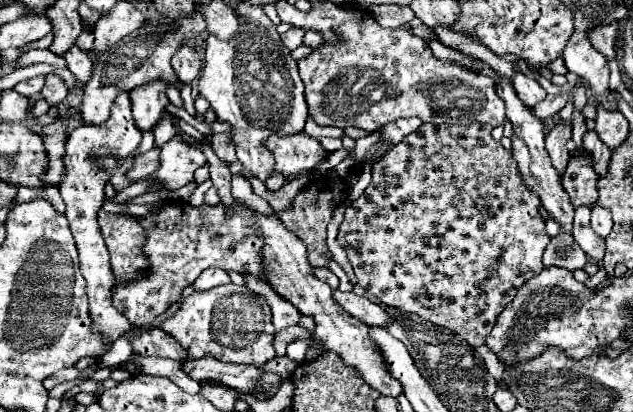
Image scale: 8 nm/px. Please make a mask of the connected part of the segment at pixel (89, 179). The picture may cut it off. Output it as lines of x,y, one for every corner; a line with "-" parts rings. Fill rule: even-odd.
119,94
111,108
111,118
101,126
77,126
67,140
67,176
63,186
59,186
59,192
67,206
67,220
69,228
73,232
77,250
79,250
79,264
81,272
87,280
87,296
89,296
89,316
93,324
93,332
99,332
99,336
105,340
105,346
111,346
117,338
125,336
133,330
133,324
121,316
111,304
111,290
113,290
113,272
109,264
109,252
103,242
103,236
97,226
97,212
101,210
105,202
105,186
109,182
109,170
99,164
101,158
115,158
117,164
123,164
139,146
141,132
133,124
131,116
131,100
129,94

